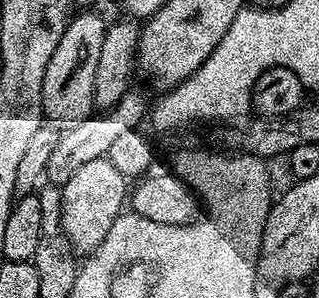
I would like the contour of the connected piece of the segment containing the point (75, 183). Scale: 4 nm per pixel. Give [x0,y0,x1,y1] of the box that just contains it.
[60,156,128,254]

